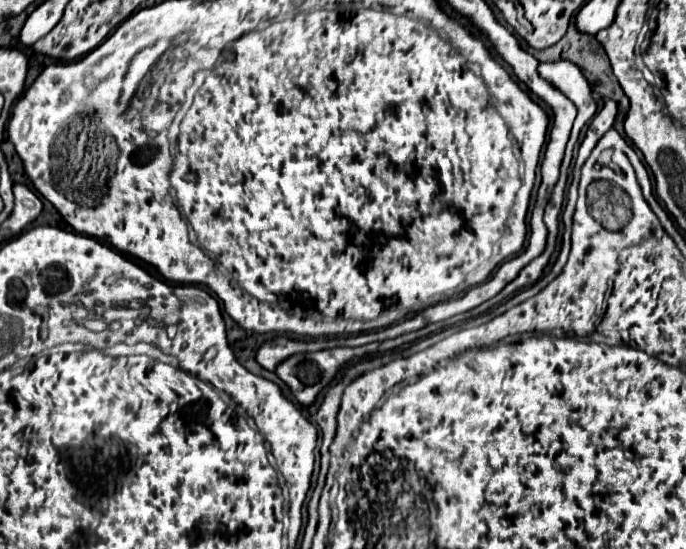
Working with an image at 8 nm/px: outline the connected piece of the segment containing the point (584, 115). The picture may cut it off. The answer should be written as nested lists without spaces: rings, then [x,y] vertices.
[[[572,61],[540,63],[538,73],[542,73],[542,77],[546,77],[550,83],[558,85],[558,89],[562,89],[562,93],[566,93],[566,97],[570,97],[578,105],[578,117],[576,117],[576,123],[574,123],[574,129],[566,147],[566,149],[574,149],[582,127],[598,111],[598,103],[592,97],[592,85],[586,79],[584,69]]]

